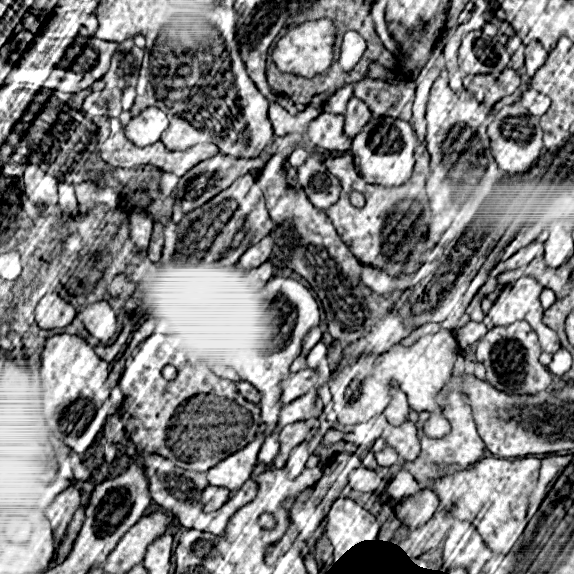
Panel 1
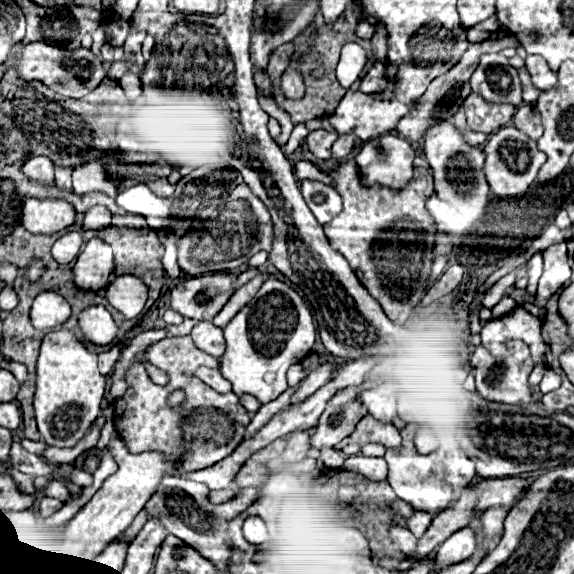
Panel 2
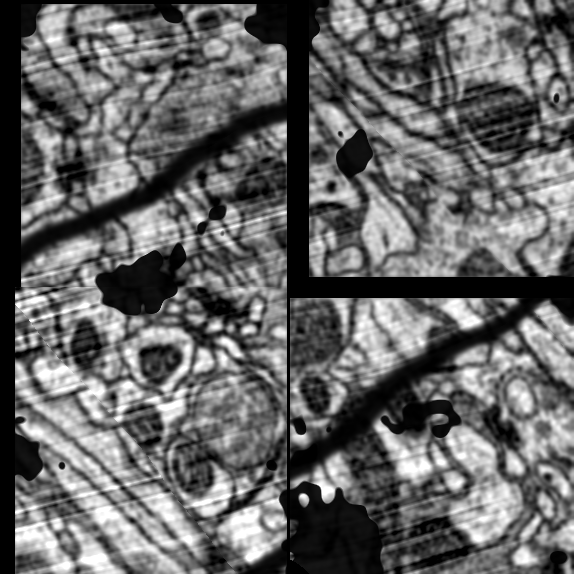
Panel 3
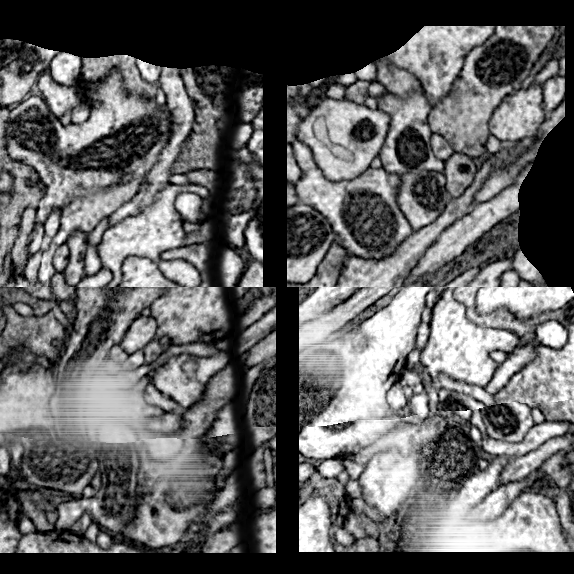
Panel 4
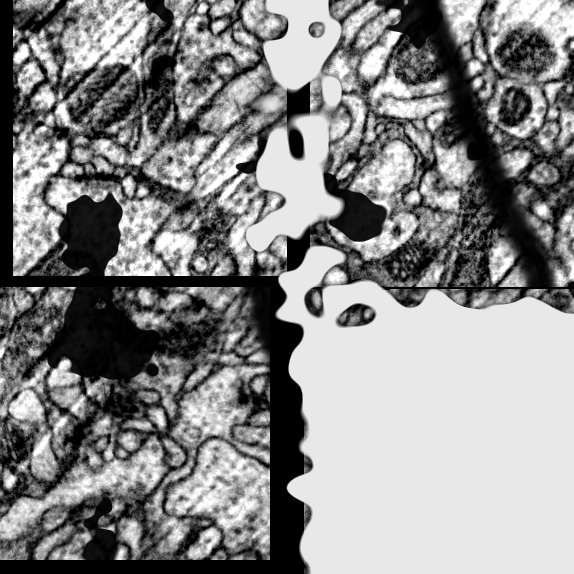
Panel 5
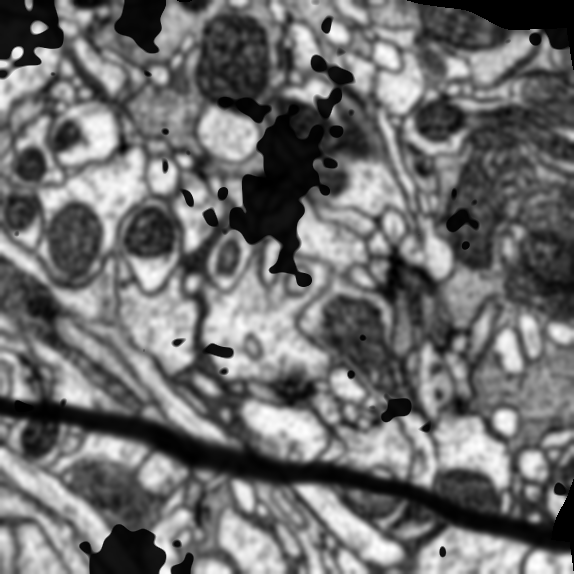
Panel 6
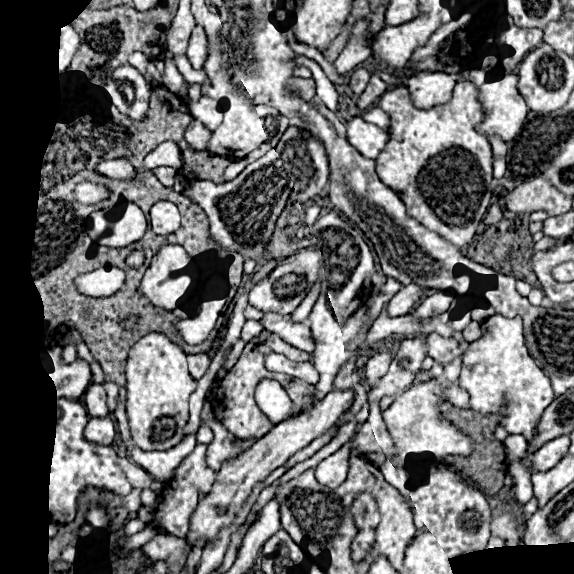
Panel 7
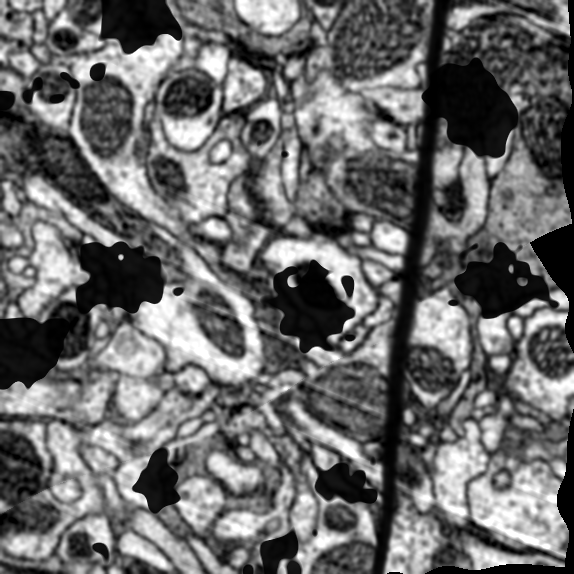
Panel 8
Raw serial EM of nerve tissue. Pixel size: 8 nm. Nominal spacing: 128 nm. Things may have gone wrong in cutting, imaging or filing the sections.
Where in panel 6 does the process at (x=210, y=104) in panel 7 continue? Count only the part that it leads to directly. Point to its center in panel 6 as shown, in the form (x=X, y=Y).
(x=392, y=225)

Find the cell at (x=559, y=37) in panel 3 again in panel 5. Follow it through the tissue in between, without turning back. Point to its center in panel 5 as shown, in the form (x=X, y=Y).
(x=22, y=53)

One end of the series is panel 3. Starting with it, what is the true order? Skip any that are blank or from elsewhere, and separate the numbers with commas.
3, 5, 4, 6, 8, 1, 2, 7

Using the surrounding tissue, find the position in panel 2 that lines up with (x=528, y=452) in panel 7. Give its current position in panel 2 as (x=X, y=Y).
(x=441, y=535)

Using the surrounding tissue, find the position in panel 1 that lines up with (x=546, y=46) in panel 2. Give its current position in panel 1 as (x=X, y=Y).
(x=541, y=26)

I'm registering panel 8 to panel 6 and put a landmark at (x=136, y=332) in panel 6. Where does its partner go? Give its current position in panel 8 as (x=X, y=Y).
(x=170, y=190)

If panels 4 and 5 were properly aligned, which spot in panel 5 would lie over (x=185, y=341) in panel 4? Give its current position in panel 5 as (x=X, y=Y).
(x=254, y=554)

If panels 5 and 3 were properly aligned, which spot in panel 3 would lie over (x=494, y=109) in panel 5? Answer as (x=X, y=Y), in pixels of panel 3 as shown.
(x=333, y=399)

